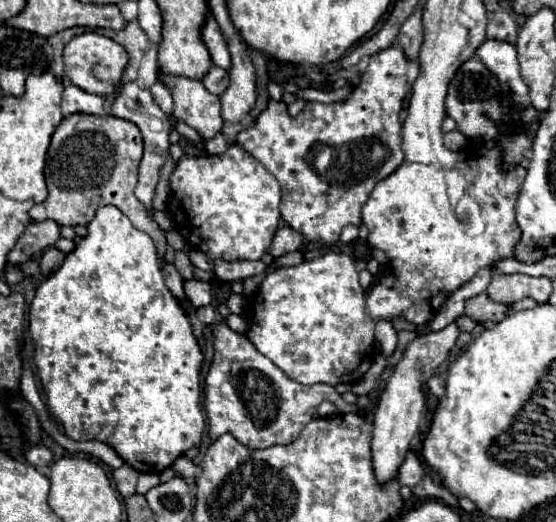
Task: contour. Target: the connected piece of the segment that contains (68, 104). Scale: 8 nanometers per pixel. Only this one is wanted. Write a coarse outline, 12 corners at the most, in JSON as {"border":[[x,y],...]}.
{"border":[[76,85],[62,93],[64,117],[74,113],[106,115],[104,97]]}

